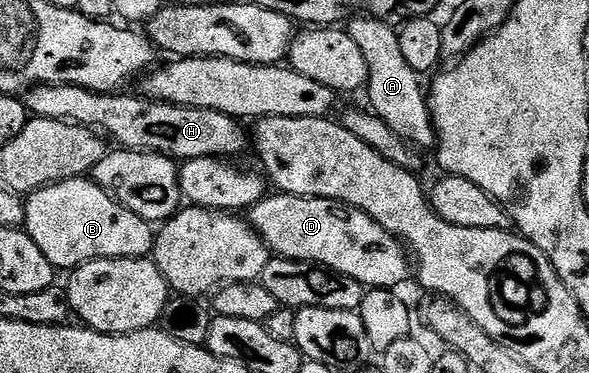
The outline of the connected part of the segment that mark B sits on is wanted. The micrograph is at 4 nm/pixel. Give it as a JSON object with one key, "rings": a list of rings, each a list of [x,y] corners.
{"rings":[[[90,177],[51,183],[30,192],[25,202],[26,233],[56,269],[74,269],[94,259],[141,259],[154,252],[156,232],[152,224],[137,217]]]}

